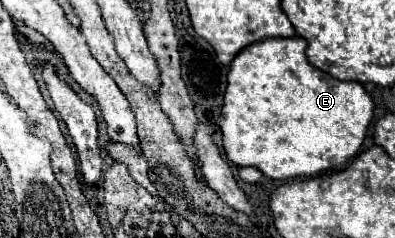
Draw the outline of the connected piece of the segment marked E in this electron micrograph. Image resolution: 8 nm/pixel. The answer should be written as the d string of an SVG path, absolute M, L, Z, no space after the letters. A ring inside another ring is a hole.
M302 37L266 39L242 49L230 63L218 125L224 137L224 151L234 165L256 167L274 181L292 181L340 171L358 155L374 117L374 99L362 83L340 81L312 67L306 59L306 47L308 43Z

